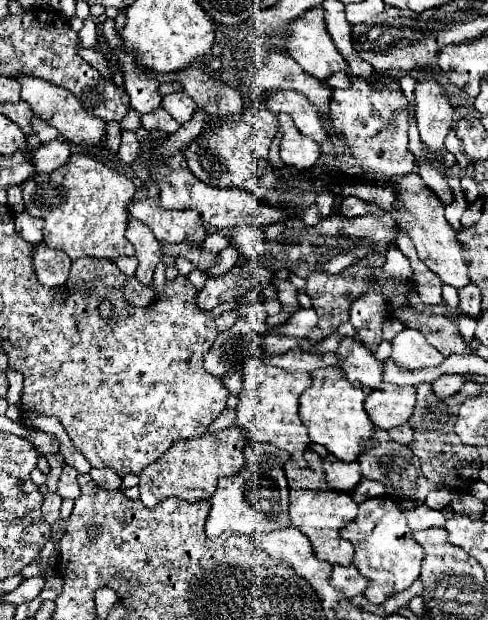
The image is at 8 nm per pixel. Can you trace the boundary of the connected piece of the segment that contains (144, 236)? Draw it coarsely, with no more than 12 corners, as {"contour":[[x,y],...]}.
{"contour":[[129,218],[125,236],[139,260],[135,278],[151,284],[157,262],[175,264],[161,254],[153,232]]}

